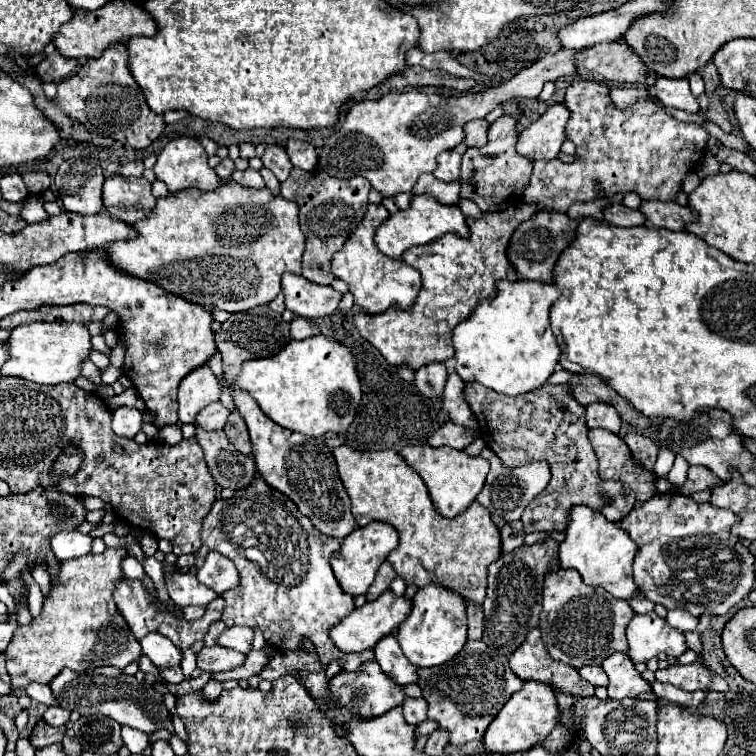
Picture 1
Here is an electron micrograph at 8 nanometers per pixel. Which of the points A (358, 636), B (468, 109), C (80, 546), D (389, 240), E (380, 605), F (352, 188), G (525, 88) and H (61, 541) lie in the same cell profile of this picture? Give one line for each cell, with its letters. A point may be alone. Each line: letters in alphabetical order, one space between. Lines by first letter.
A E
B G
C H
D
F

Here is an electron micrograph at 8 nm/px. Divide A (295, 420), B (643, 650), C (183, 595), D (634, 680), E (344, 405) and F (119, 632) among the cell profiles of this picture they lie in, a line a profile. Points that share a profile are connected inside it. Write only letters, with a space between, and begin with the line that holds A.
A E
B
C
D
F

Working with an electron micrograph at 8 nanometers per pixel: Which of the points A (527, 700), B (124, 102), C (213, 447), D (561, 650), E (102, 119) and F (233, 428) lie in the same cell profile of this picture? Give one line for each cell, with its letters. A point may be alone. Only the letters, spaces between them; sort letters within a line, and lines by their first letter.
A
B E
C
D
F

